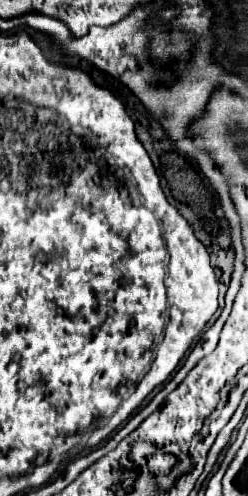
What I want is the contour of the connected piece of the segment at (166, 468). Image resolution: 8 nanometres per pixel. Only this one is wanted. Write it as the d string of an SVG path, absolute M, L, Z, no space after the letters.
M149 454L147 456L147 466L155 476L169 474L177 462L179 462L179 458L173 454Z

